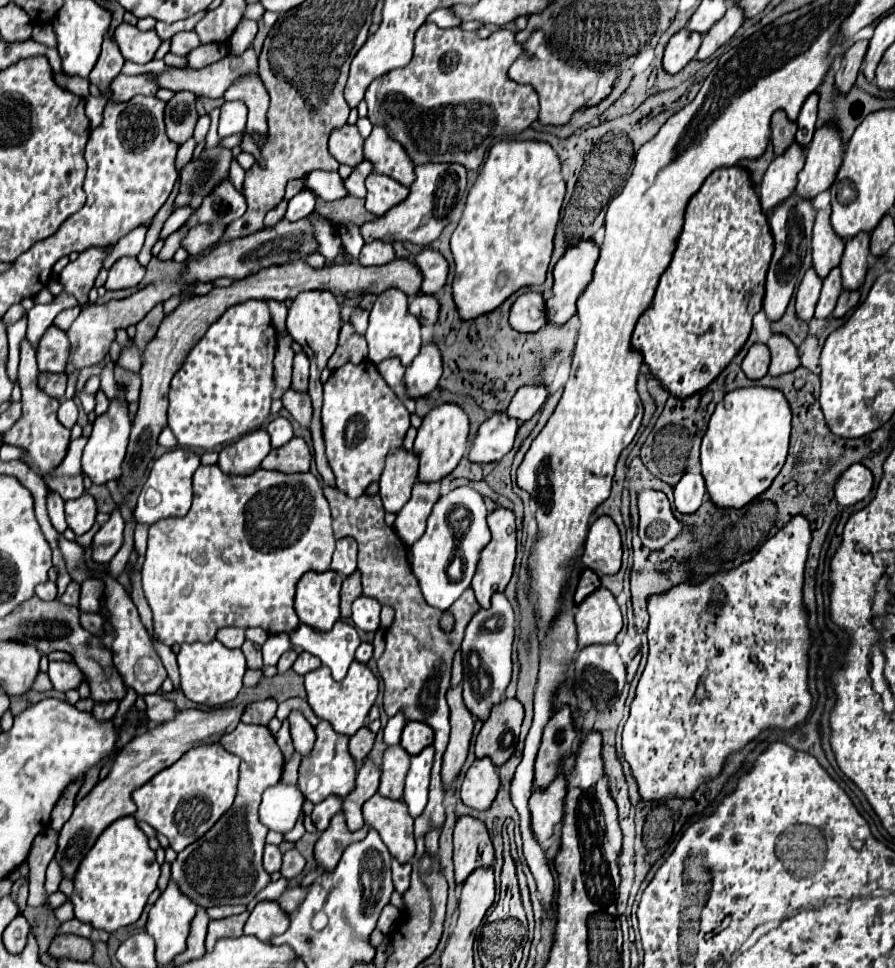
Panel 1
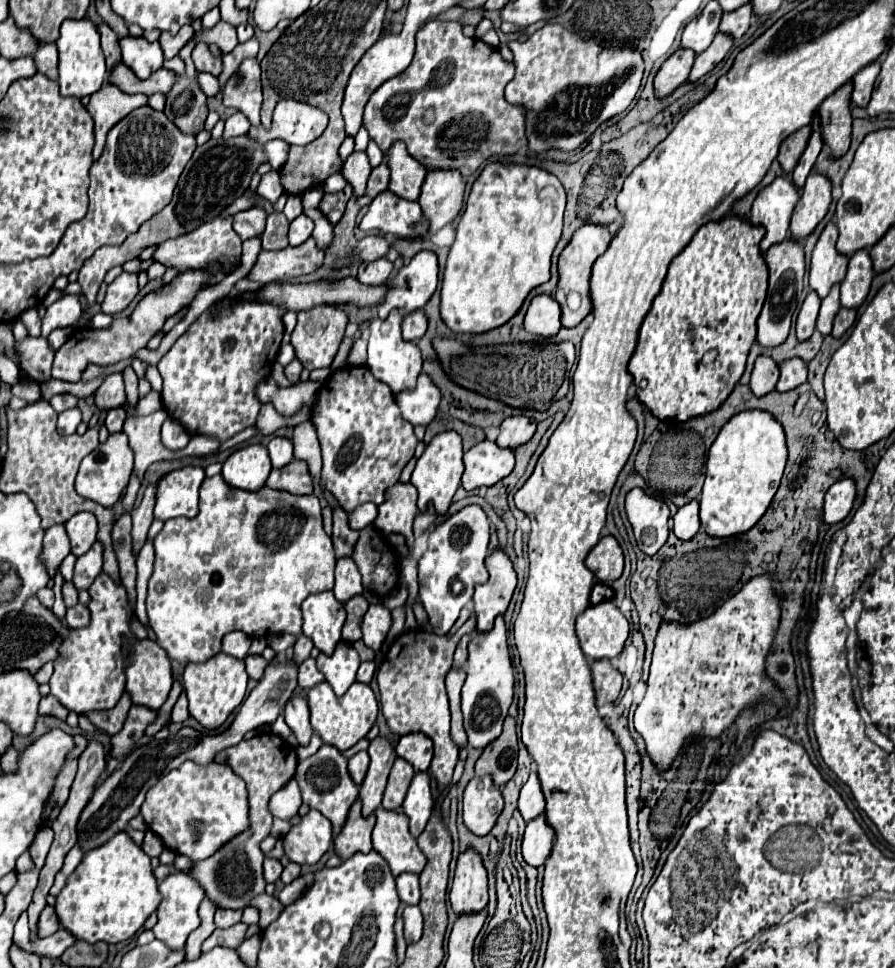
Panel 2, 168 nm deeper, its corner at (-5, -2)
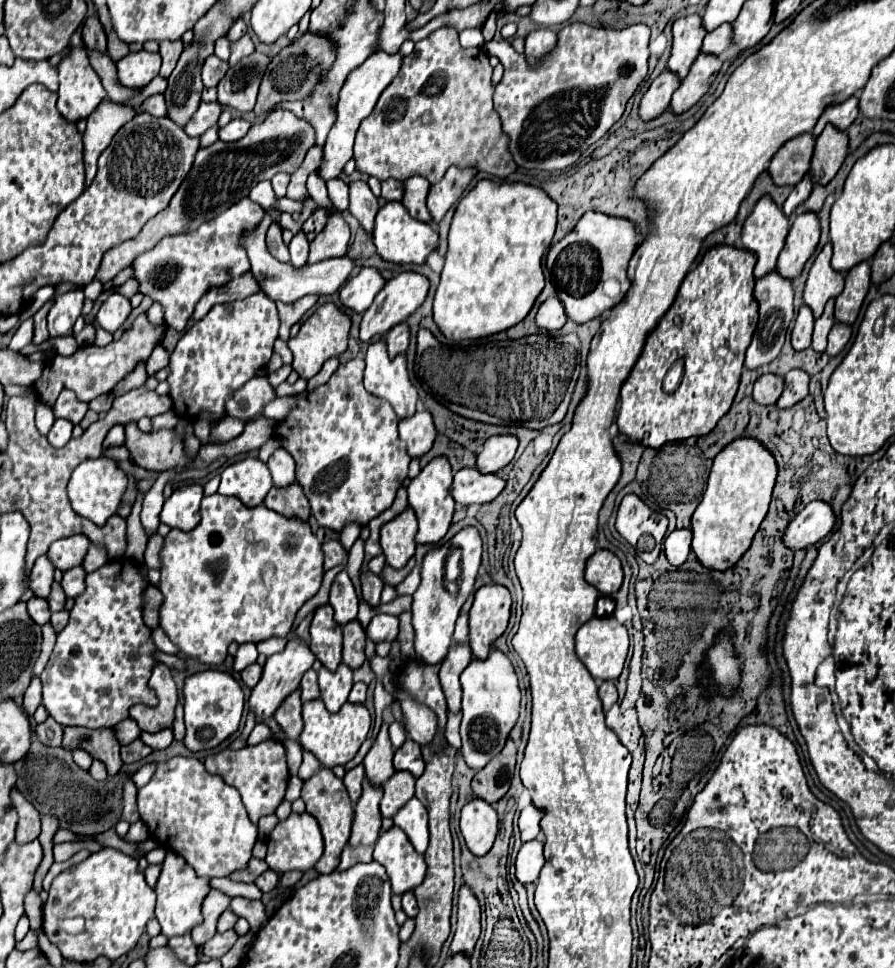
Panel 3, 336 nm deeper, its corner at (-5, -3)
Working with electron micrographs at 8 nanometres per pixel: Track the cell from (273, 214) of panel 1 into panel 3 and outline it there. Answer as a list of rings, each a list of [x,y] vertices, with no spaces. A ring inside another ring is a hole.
[[[275,223],[267,231],[267,249],[281,263],[289,263],[289,249],[287,249],[287,245],[281,239],[281,227],[275,225]]]

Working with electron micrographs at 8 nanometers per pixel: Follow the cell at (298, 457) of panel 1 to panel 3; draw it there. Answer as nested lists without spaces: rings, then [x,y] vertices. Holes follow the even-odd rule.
[[[297,483],[293,487],[287,487],[285,491],[273,487],[269,491],[269,495],[265,497],[263,505],[289,519],[299,519],[299,521],[309,519],[309,501],[305,499],[305,495]]]

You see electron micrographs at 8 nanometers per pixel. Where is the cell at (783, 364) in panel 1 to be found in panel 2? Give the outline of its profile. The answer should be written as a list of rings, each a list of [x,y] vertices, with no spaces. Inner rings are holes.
[[[797,356],[783,360],[779,364],[779,370],[781,370],[781,376],[779,376],[779,382],[775,386],[779,392],[793,390],[799,384],[807,382],[807,364],[801,358],[797,358]]]

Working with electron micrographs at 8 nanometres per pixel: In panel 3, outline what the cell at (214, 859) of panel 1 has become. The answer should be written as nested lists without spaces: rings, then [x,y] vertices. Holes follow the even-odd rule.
[[[265,739],[255,747],[245,747],[241,751],[225,749],[221,753],[209,755],[205,759],[205,769],[211,775],[219,775],[227,785],[235,787],[243,799],[243,805],[249,813],[249,819],[257,823],[263,815],[275,813],[277,805],[283,801],[285,787],[289,781],[289,769],[285,763],[285,749],[283,743],[277,739]]]

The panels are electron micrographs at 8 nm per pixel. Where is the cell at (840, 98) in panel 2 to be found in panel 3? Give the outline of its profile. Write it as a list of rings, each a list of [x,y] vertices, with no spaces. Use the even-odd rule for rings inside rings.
[[[825,127],[823,135],[817,137],[809,171],[813,177],[813,185],[827,185],[837,175],[841,163],[847,157],[845,139],[847,135],[841,135],[841,131],[833,131],[833,127]]]

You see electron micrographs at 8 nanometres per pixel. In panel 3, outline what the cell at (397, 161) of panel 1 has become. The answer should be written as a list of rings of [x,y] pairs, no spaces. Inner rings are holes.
[[[409,177],[403,181],[405,183],[405,199],[403,199],[403,205],[407,207],[409,215],[417,221],[423,221],[423,223],[433,223],[427,207],[425,207],[425,201],[427,201],[427,193],[429,193],[429,187],[431,183],[425,179],[425,177]]]

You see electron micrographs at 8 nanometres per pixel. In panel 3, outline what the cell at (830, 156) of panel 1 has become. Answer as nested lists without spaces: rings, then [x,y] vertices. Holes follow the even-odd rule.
[[[803,213],[795,219],[785,247],[777,259],[777,273],[789,281],[797,279],[807,259],[819,243],[819,219],[815,213]]]

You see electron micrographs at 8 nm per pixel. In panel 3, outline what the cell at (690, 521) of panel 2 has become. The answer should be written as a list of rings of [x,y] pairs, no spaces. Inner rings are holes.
[[[675,529],[665,539],[665,555],[673,567],[681,567],[687,561],[687,555],[691,553],[689,543],[691,543],[691,529]]]

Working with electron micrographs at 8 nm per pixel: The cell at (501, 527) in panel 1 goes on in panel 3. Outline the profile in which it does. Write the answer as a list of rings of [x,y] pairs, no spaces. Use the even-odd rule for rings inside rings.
[[[485,585],[475,593],[469,613],[469,641],[475,659],[485,659],[509,623],[511,595],[501,585]]]

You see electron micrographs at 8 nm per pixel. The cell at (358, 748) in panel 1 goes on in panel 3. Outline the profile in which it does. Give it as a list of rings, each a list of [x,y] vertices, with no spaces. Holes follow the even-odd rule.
[[[357,765],[355,769],[347,771],[347,775],[343,779],[343,785],[345,785],[345,789],[347,789],[347,793],[349,793],[353,803],[357,803],[357,799],[361,797],[361,783],[363,783],[363,779],[365,779],[363,765]]]

